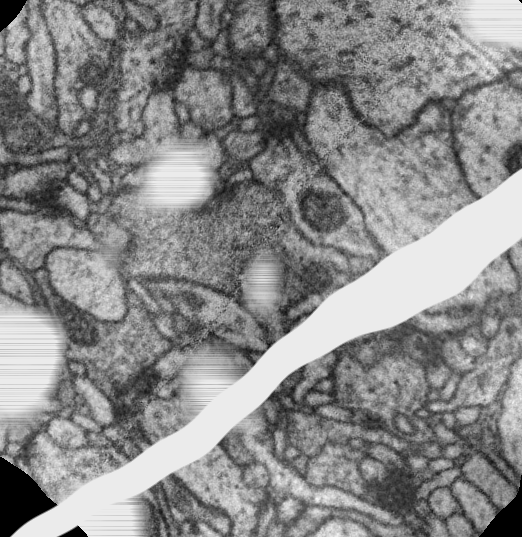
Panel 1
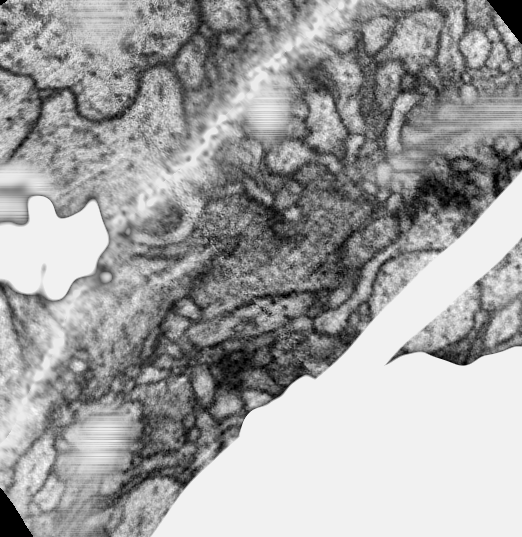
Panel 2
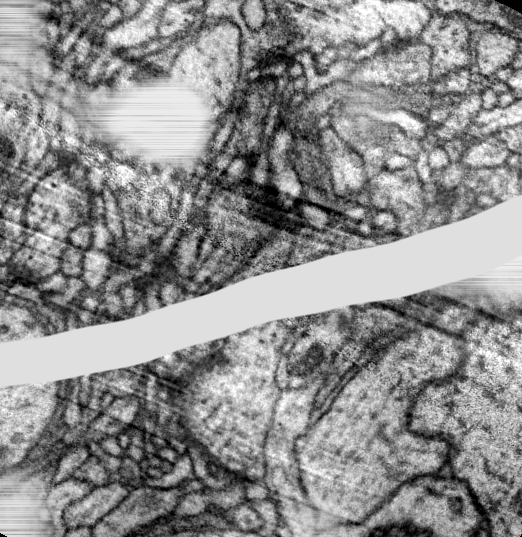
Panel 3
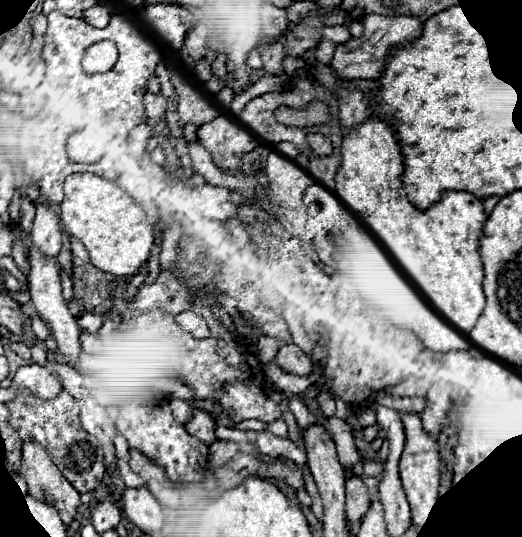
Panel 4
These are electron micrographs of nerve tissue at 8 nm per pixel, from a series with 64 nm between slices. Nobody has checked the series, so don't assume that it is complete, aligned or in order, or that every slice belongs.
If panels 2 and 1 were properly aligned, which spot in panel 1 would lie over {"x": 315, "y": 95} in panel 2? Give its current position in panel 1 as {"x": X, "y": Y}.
{"x": 167, "y": 89}

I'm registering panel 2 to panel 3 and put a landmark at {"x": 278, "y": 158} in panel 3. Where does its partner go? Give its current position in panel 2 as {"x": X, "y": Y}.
{"x": 322, "y": 221}

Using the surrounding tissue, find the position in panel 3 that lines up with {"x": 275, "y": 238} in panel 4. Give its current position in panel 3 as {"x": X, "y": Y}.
{"x": 279, "y": 256}

